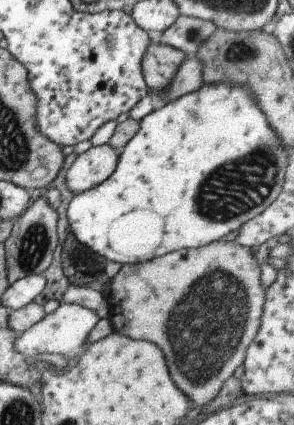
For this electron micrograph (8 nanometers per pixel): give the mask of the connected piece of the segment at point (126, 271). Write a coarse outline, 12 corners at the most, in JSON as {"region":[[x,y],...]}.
{"region":[[233,241],[120,265],[112,332],[193,409],[242,364],[264,292]]}

